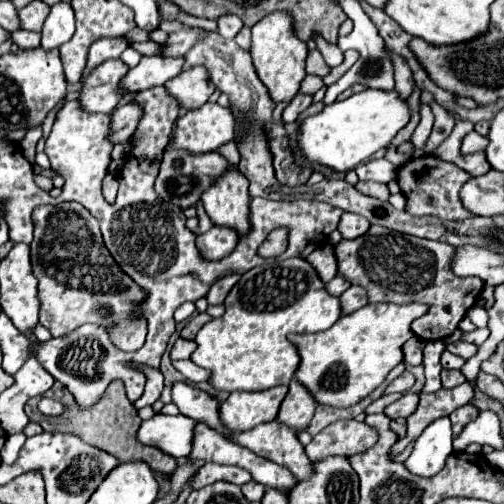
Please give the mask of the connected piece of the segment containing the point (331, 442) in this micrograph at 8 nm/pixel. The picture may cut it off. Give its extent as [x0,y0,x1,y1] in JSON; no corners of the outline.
[306,420,378,462]

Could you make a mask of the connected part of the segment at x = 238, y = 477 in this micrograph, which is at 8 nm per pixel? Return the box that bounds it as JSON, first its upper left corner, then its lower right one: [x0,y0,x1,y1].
[194,464,252,488]

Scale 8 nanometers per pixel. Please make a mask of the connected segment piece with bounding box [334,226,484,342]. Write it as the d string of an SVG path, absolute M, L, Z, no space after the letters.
M370 226L370 230L354 240L340 240L334 244L338 260L338 276L350 284L366 288L368 302L394 302L394 304L428 304L428 312L414 320L412 332L422 340L446 340L456 328L470 306L476 304L482 292L482 280L476 276L456 276L452 272L452 260L456 248L444 242L414 238L382 226Z

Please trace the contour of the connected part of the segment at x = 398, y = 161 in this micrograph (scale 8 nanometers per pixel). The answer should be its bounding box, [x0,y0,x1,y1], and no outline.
[385,144,408,168]

